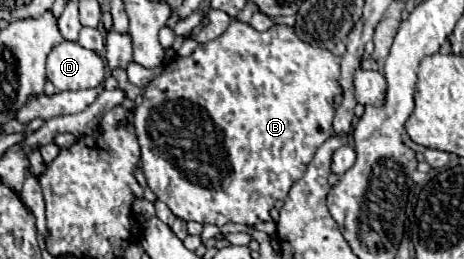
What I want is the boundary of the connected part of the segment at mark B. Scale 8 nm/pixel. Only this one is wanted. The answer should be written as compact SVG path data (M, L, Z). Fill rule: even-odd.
M237 19L231 21L229 29L221 37L199 45L189 57L179 57L179 55L173 57L169 63L165 63L163 73L151 79L151 83L143 91L143 103L135 107L135 131L141 145L141 169L149 189L157 195L159 201L163 201L171 209L175 217L183 221L197 221L201 225L211 223L217 227L223 227L229 221L241 225L271 221L269 211L273 209L275 201L287 197L291 185L303 177L317 147L333 135L333 115L335 115L333 99L335 95L341 93L339 61L341 59L335 57L331 51L301 41L295 29L289 25L275 25L267 31L257 31L249 23L241 23Z

